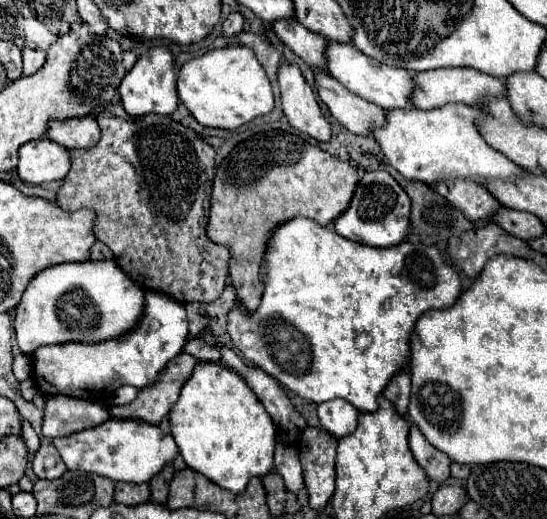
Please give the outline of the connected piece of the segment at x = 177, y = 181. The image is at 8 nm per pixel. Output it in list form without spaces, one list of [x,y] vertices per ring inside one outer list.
[[[119,104],[99,112],[97,122],[101,126],[99,144],[89,150],[69,152],[71,170],[59,190],[57,204],[69,212],[79,208],[99,212],[99,220],[95,222],[97,238],[113,250],[117,266],[141,288],[161,292],[181,304],[215,302],[225,288],[229,268],[229,250],[211,242],[205,234],[215,174],[215,150],[197,138],[191,128],[173,122],[169,116],[147,114],[133,118]]]

